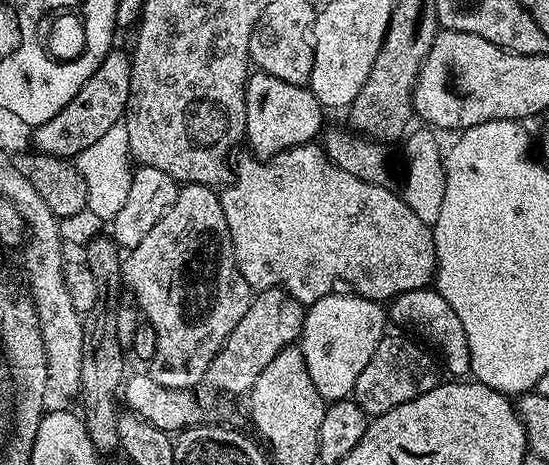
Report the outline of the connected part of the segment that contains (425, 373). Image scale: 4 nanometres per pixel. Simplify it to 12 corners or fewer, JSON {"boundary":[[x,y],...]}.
{"boundary":[[387,335],[357,380],[356,403],[383,415],[439,383],[434,354]]}

